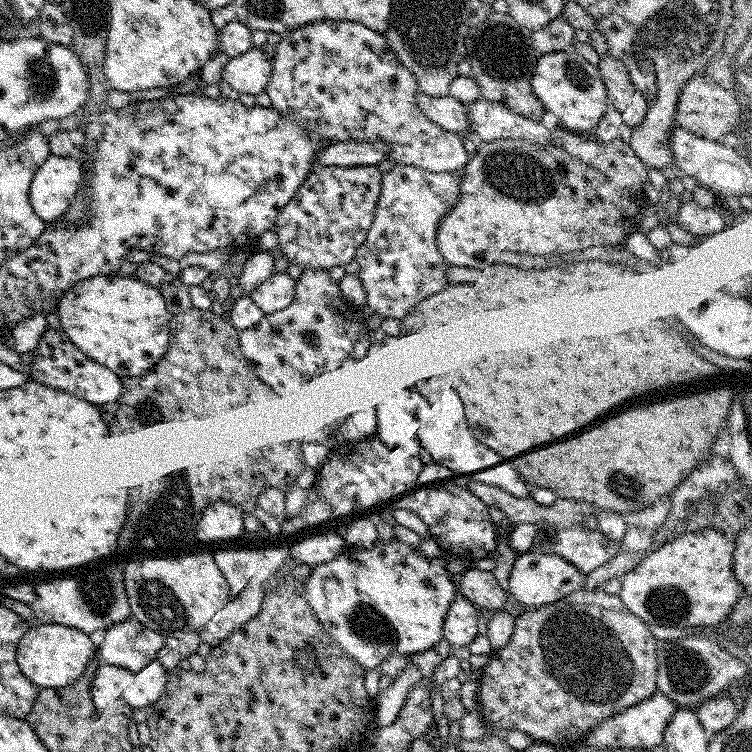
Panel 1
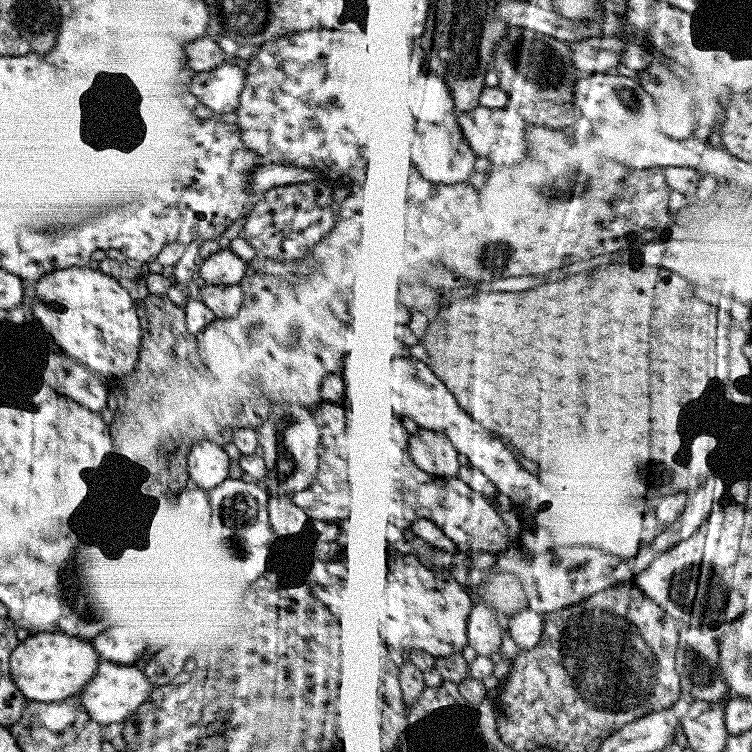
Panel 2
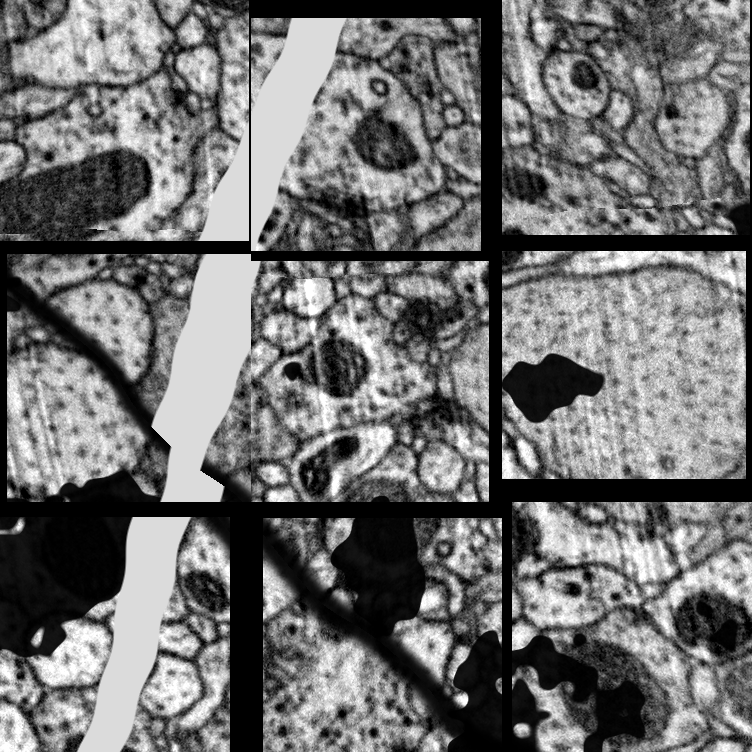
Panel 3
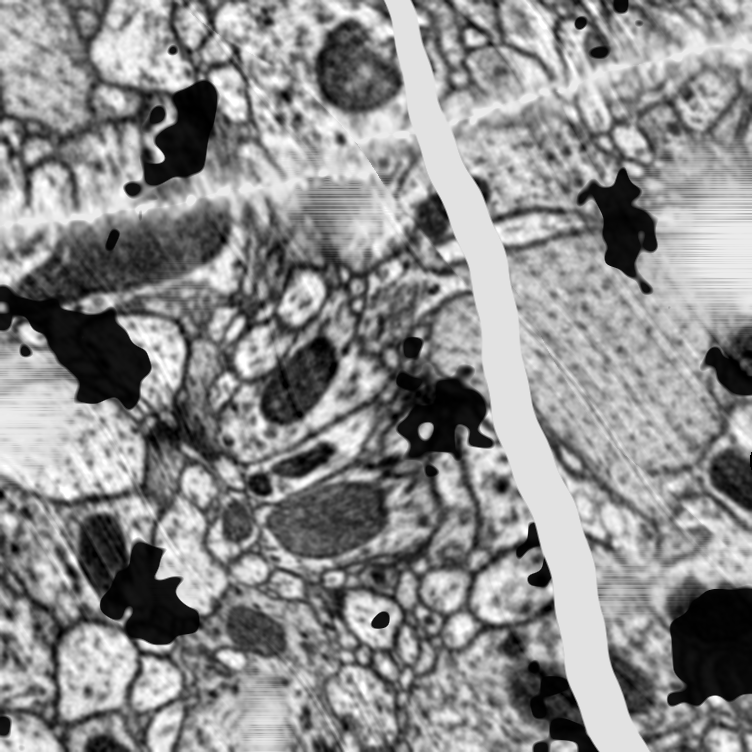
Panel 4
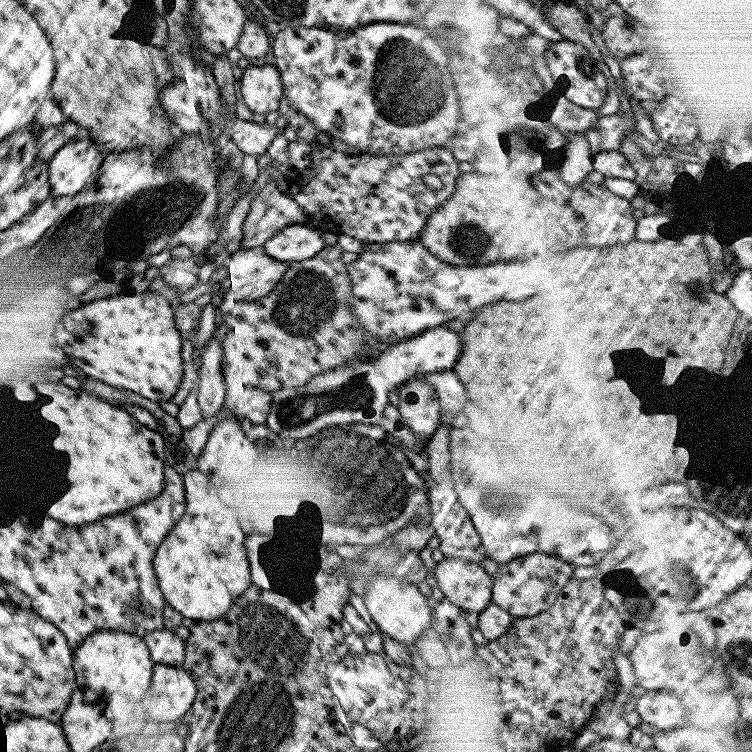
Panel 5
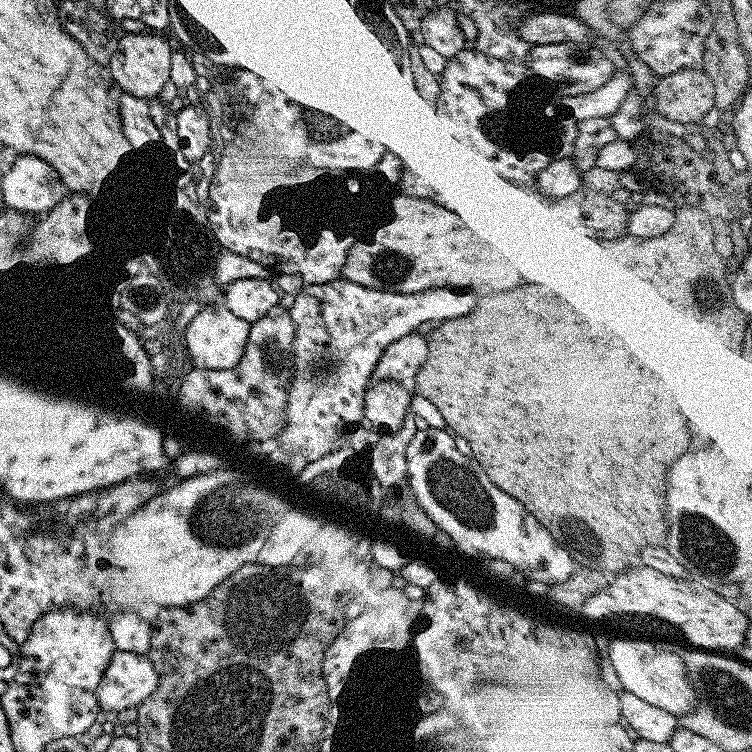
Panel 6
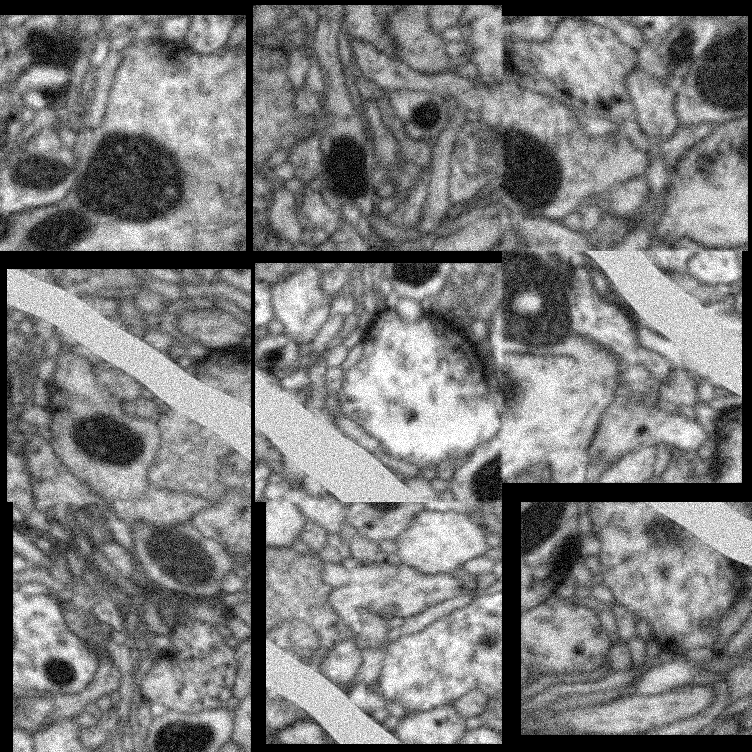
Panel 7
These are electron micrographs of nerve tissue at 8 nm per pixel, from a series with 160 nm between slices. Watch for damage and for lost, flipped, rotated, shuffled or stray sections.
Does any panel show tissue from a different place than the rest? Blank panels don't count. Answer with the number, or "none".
7

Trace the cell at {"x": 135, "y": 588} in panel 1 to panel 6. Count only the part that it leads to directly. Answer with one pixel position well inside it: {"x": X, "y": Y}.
{"x": 203, "y": 532}

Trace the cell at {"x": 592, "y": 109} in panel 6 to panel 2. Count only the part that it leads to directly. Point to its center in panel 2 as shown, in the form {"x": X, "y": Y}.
{"x": 498, "y": 133}

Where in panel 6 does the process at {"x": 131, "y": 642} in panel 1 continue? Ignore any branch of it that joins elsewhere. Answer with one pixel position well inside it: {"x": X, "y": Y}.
{"x": 131, "y": 635}

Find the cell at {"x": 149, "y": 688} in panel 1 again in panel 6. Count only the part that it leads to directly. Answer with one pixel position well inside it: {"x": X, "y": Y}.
{"x": 129, "y": 680}

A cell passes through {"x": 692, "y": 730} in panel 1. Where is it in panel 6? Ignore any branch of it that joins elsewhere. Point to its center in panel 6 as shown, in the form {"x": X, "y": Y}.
{"x": 652, "y": 724}

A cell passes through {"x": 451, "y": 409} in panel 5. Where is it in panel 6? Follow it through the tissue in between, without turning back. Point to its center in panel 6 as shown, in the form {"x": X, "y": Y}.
{"x": 388, "y": 459}

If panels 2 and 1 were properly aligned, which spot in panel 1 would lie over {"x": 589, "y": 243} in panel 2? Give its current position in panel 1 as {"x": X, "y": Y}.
{"x": 573, "y": 229}

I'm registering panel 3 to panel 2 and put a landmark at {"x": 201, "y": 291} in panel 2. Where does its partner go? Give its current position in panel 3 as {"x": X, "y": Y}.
{"x": 279, "y": 325}

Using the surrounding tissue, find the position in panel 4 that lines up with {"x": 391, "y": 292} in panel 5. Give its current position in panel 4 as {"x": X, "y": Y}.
{"x": 381, "y": 322}

